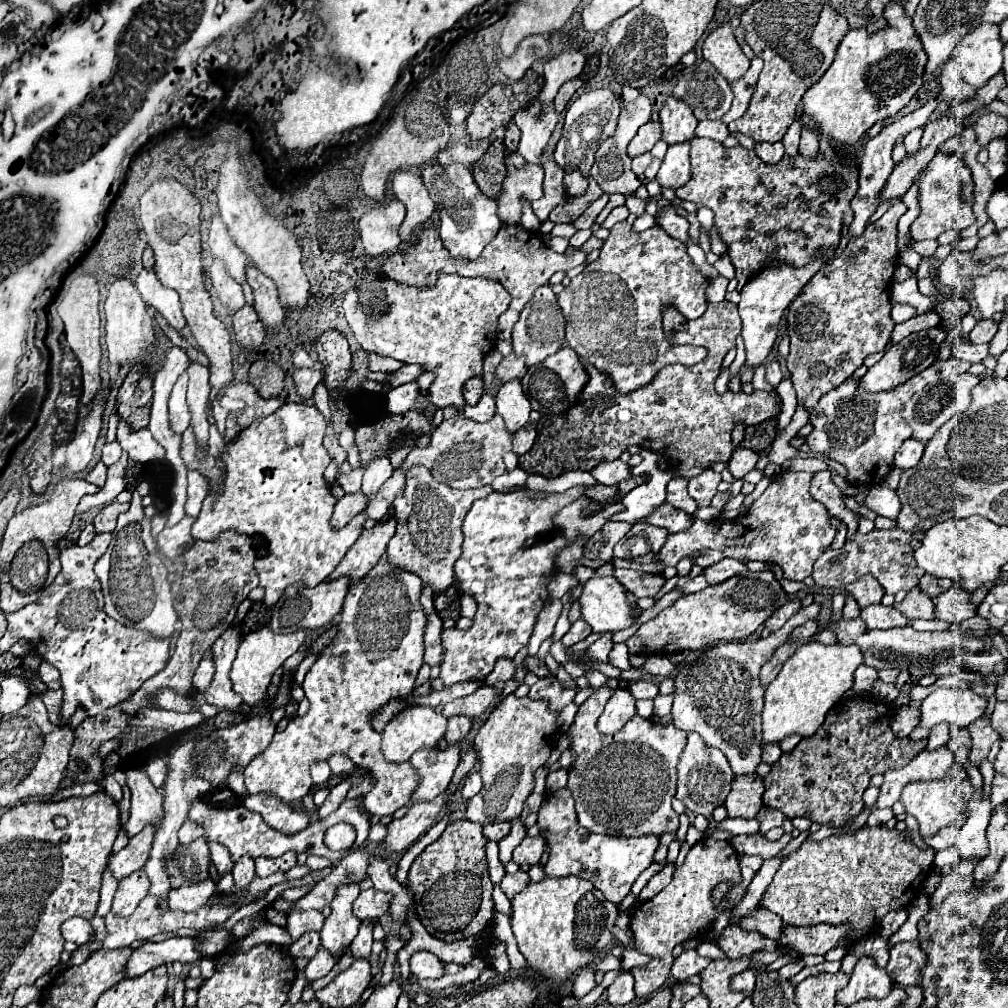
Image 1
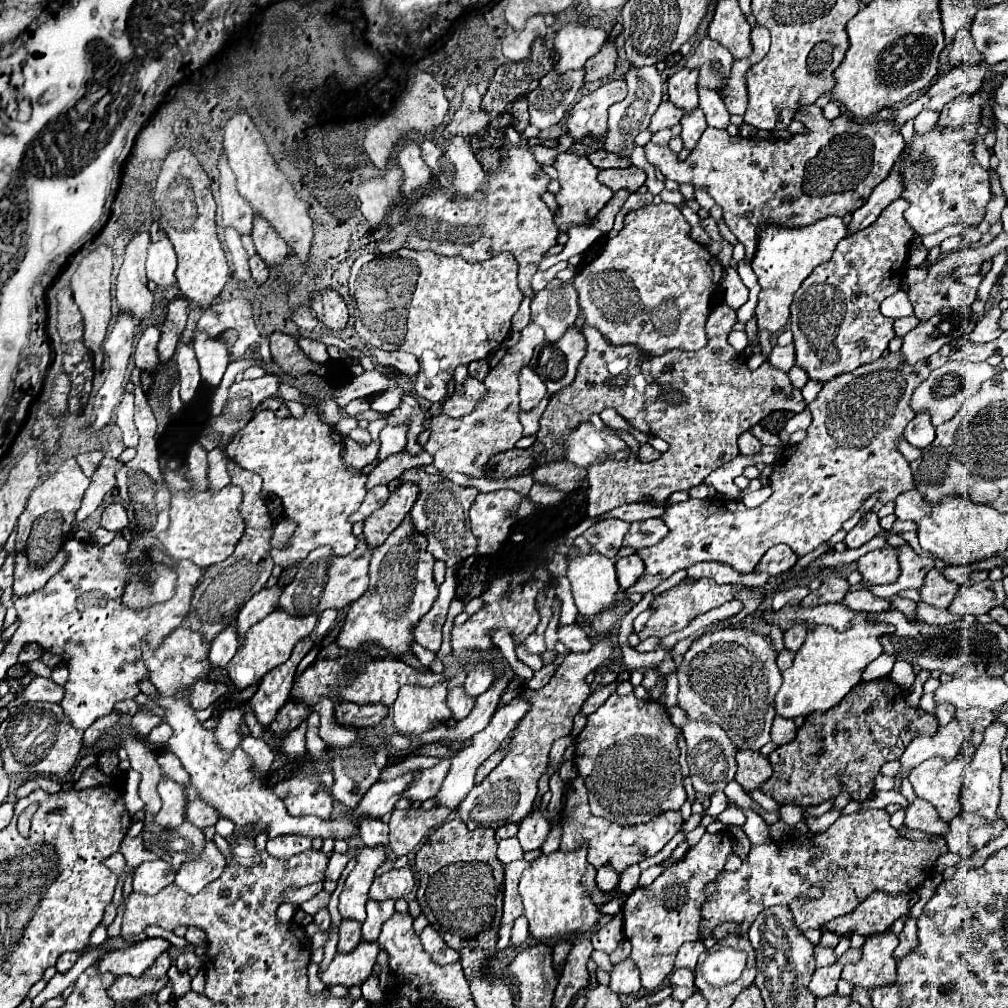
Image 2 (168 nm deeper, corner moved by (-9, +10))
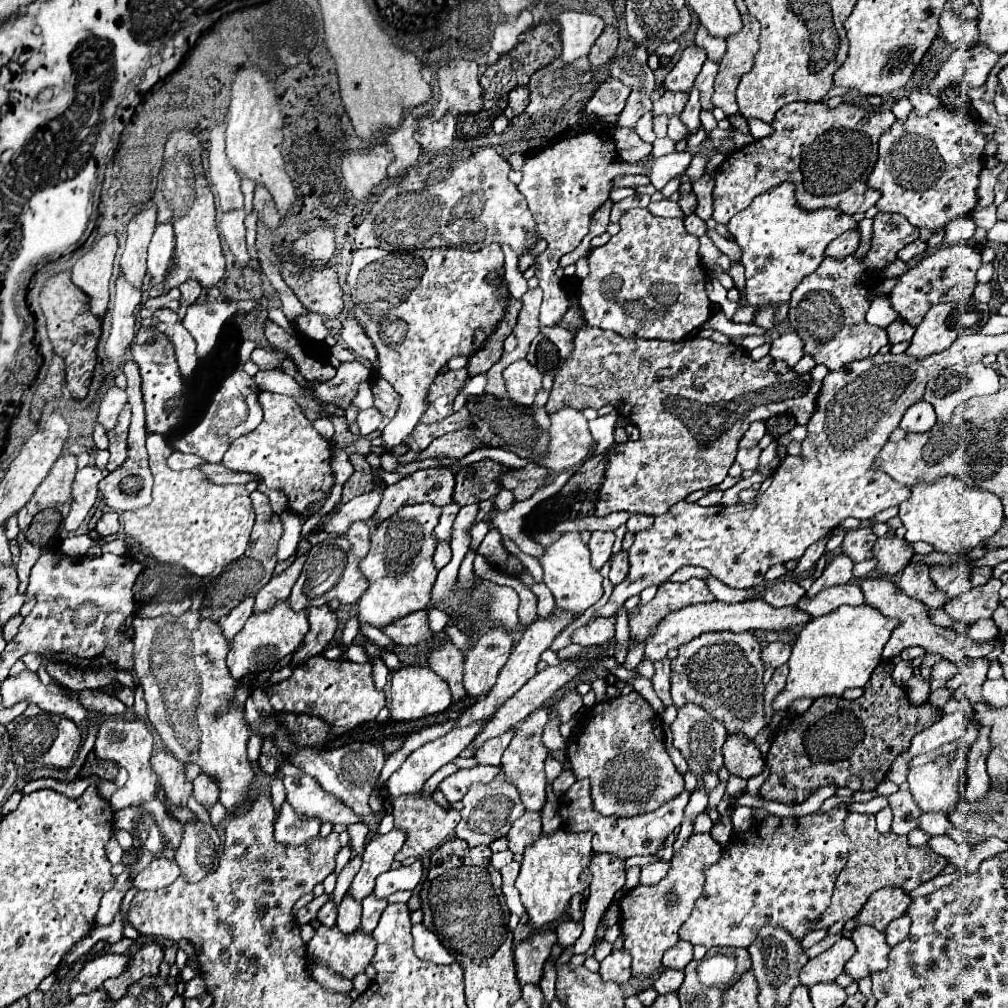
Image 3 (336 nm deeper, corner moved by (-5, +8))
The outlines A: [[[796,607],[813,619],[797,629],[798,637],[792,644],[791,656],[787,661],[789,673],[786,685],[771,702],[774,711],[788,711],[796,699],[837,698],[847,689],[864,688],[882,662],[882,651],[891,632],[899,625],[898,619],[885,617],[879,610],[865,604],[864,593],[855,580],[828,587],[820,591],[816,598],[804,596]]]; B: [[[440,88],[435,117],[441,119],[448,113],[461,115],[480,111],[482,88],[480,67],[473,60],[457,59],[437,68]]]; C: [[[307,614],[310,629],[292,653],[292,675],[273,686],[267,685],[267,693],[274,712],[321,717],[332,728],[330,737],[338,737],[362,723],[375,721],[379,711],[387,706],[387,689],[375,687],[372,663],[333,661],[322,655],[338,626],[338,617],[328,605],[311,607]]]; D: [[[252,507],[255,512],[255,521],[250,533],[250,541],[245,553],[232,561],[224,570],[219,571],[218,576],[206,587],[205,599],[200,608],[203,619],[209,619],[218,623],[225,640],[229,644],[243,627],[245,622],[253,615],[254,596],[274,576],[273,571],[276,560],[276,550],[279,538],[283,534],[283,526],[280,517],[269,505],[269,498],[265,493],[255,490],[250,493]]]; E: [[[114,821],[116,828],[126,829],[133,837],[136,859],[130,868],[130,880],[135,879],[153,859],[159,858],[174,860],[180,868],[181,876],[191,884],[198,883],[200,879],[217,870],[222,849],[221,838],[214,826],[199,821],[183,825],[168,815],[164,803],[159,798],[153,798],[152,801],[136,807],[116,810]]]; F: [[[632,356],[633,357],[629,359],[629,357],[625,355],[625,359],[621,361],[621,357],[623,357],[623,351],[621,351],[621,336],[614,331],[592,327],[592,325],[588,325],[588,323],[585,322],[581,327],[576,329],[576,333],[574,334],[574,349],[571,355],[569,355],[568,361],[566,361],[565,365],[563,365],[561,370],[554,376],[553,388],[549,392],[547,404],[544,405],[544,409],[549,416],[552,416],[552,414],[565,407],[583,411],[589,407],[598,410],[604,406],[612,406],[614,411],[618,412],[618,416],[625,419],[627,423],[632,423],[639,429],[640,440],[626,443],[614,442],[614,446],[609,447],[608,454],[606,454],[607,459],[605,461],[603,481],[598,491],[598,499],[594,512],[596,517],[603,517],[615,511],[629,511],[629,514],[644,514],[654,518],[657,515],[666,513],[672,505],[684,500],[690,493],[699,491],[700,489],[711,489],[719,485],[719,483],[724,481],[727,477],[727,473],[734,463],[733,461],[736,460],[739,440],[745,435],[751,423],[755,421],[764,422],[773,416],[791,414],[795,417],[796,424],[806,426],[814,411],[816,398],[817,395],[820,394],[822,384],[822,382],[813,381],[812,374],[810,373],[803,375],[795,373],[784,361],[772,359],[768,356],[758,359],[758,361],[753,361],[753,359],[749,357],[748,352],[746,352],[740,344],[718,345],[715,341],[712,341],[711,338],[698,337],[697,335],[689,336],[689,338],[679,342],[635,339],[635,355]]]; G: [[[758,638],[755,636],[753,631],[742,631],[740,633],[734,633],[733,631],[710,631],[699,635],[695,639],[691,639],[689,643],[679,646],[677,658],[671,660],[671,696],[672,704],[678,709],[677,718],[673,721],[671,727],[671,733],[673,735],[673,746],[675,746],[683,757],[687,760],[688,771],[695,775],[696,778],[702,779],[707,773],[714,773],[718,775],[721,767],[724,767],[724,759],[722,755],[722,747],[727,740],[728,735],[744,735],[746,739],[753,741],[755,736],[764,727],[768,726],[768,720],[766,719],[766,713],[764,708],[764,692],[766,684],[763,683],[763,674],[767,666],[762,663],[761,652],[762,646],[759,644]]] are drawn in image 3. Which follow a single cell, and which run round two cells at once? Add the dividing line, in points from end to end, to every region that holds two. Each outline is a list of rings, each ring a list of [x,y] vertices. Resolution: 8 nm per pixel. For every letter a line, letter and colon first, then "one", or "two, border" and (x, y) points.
A: two, border (864, 604), (843, 604), (834, 610), (813, 618)
B: one
C: two, border (321, 654), (314, 654), (292, 670)
D: two, border (254, 595), (247, 596), (218, 623)
E: two, border (184, 825), (180, 843), (174, 853), (174, 859)
F: one
G: two, border (678, 709), (686, 702), (694, 702), (715, 717), (728, 734)

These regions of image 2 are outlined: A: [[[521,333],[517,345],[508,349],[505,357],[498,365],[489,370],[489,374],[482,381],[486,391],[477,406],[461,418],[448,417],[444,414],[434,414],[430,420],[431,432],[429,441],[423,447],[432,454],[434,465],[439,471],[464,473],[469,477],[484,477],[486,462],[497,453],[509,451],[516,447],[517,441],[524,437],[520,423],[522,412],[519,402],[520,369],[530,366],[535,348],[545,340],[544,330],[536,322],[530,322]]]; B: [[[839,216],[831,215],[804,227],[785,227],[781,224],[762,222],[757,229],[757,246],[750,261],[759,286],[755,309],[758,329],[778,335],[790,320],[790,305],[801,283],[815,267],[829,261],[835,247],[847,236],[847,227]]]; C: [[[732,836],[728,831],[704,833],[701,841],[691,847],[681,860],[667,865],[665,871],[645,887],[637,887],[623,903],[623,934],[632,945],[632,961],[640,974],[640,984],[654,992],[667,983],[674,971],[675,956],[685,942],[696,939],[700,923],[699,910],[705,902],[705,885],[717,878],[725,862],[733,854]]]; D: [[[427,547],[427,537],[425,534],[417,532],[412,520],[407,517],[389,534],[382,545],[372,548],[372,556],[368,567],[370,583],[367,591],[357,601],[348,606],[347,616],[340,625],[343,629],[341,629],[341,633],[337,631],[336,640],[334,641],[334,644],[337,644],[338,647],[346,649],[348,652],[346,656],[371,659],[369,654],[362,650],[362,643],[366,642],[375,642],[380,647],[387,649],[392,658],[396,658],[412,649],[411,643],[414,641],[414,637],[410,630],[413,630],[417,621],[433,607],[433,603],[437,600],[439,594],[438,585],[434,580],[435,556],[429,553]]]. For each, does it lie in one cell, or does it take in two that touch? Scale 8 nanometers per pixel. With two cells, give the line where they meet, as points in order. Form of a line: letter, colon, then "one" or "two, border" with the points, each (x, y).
A: one
B: one
C: one
D: one

